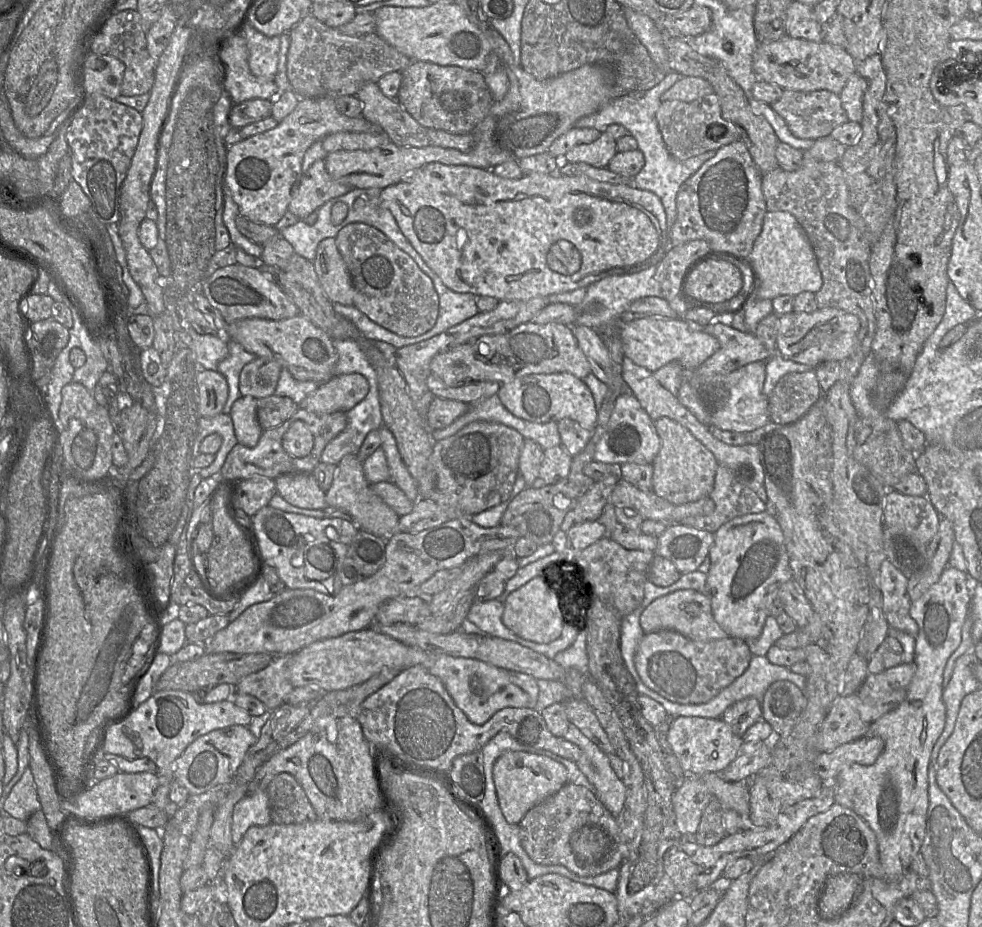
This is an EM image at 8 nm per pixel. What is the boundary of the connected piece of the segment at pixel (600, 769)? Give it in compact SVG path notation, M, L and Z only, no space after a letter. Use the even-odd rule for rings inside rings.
M570 723L564 737L583 751L583 756L576 763L579 770L595 787L595 795L604 807L618 816L624 808L626 788L610 765L609 755L602 752L576 726Z

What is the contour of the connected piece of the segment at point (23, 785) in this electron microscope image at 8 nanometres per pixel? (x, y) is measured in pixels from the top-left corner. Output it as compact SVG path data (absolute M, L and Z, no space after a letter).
M30 767L25 769L21 779L14 785L3 807L13 818L26 822L35 812L41 810L41 803Z

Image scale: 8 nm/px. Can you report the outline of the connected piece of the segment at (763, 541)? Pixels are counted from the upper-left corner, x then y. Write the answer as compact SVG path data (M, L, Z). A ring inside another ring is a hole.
M767 511L733 518L714 533L708 556L710 567L706 573L705 591L711 601L715 621L730 637L744 641L758 638L768 617L765 601L776 598L779 586L792 579L784 536L778 522Z

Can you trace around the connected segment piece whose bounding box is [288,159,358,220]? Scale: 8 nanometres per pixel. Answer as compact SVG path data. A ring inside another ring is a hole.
M319 159L302 175L299 187L288 205L288 212L302 220L329 200L342 196L352 189L358 188L334 181L329 176L324 161Z

